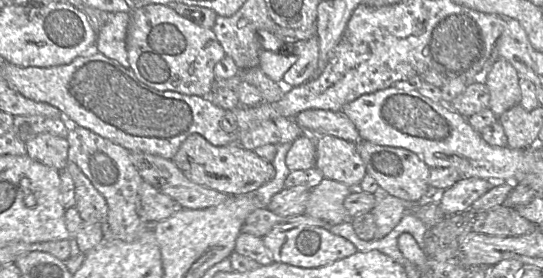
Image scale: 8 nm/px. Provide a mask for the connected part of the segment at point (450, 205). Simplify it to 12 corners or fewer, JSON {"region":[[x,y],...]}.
{"region":[[462,176],[441,191],[446,216],[463,212],[493,186]]}

